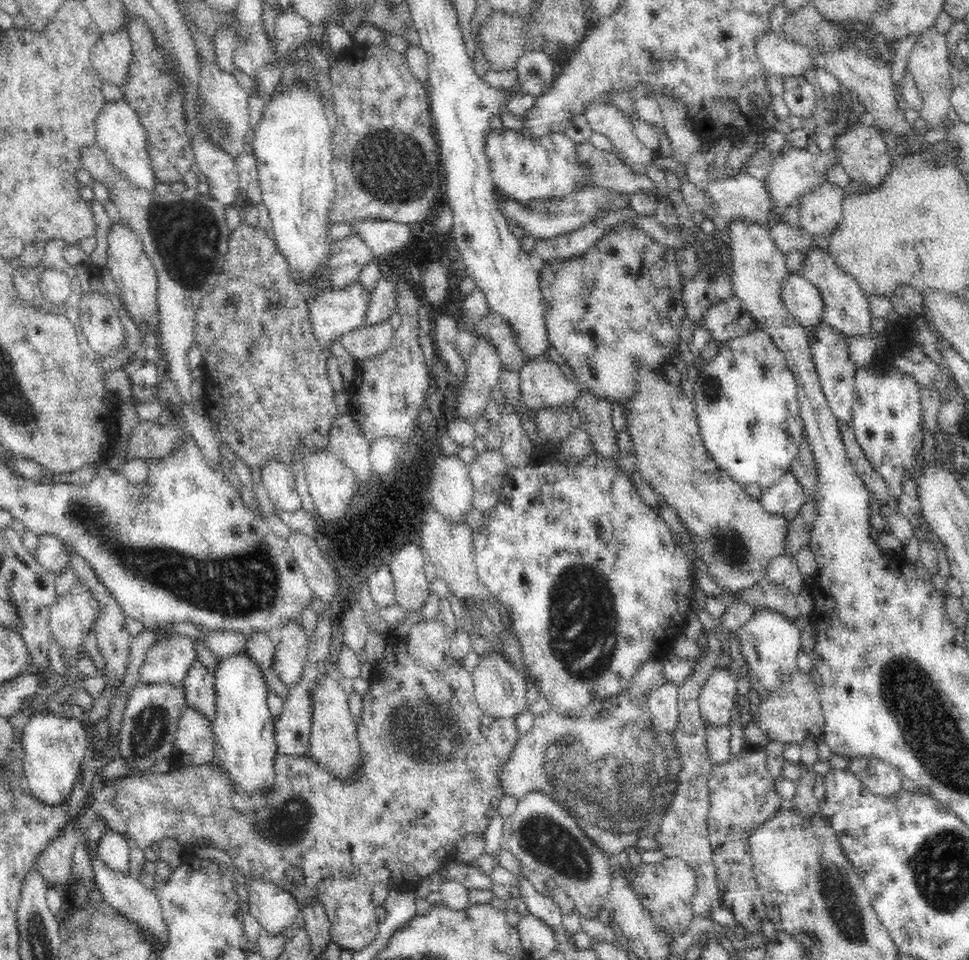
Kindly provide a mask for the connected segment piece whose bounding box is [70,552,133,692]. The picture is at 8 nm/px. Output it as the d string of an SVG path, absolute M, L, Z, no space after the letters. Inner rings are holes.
M74 552L71 554L70 564L70 569L73 571L75 578L77 580L83 580L84 583L86 583L86 586L88 586L88 589L92 591L94 599L100 603L101 611L99 612L96 622L93 624L93 629L97 636L100 654L105 658L106 683L112 683L112 686L114 686L112 692L114 692L125 677L133 636L125 627L125 614L123 613L123 610L118 605L118 602L111 596L111 593L99 582L92 567L86 563L86 559Z

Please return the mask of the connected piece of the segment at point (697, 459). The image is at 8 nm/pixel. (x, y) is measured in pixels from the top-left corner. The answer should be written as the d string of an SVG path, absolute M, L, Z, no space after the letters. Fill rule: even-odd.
M648 367L637 368L638 390L631 396L629 405L625 404L627 413L627 432L634 445L636 467L640 475L654 486L656 492L664 497L666 504L673 508L680 520L684 521L686 531L692 535L696 550L704 564L709 566L707 572L729 595L754 586L770 560L785 552L786 534L790 521L782 515L772 515L760 504L746 496L744 486L734 481L730 474L726 477L717 475L718 463L710 457L699 431L698 417L693 399L689 398L681 386L670 383L662 371L650 371Z

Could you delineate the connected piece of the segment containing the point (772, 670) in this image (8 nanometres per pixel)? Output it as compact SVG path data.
M771 609L756 611L752 618L735 633L730 640L737 638L743 662L749 665L758 682L770 693L777 693L797 668L797 656L802 650L800 630L794 620L787 619L781 612Z

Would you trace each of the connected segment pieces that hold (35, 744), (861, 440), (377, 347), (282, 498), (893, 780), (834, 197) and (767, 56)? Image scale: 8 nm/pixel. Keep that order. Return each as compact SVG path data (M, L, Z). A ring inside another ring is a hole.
M46 710L34 712L22 729L22 743L25 751L23 784L36 800L58 806L68 802L73 784L80 776L91 750L91 734L84 728L82 718L74 715L56 716Z
M870 366L858 367L856 371L851 418L854 439L897 500L903 494L904 481L910 476L915 453L923 446L921 388L912 377L876 376Z
M388 321L348 331L337 344L342 345L356 361L382 354L391 345L394 331Z
M270 460L261 472L262 485L268 491L268 497L274 504L275 510L294 513L302 509L302 503L295 486L295 477L289 464Z
M854 757L846 770L853 772L870 792L880 796L892 796L903 788L903 774L880 759Z
M831 182L804 193L799 200L799 221L812 236L826 236L827 240L836 234L842 220L843 187Z
M770 32L764 38L758 39L756 53L762 67L778 78L801 77L804 72L814 70L814 61L810 50L796 42L788 42L781 34Z

